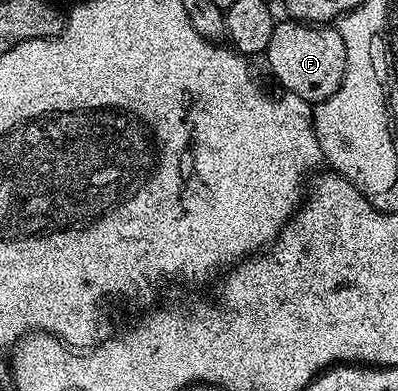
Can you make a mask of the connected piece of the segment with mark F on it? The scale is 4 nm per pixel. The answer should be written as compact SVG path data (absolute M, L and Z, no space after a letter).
M296 20L278 21L271 32L271 44L267 44L263 58L269 61L269 70L277 77L284 93L299 96L304 102L316 104L327 100L341 86L347 64L347 48L343 36L329 24L306 24Z

